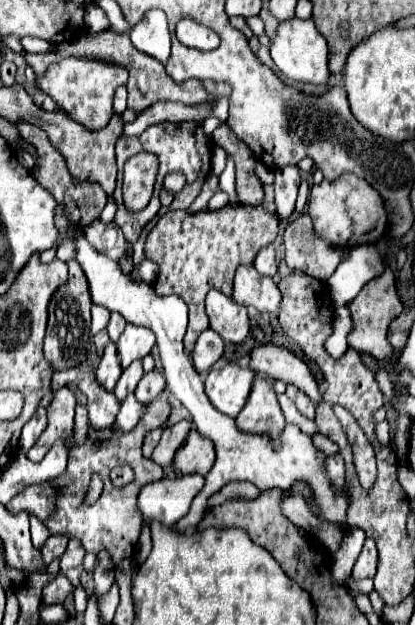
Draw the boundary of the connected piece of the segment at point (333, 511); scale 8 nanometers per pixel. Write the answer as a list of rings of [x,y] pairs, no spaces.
[[[81,237],[77,241],[77,261],[81,263],[81,267],[89,279],[93,303],[105,305],[107,309],[121,313],[127,321],[131,321],[135,325],[145,325],[145,327],[153,329],[153,333],[157,335],[159,357],[161,357],[163,371],[165,371],[163,375],[167,381],[167,387],[163,393],[177,397],[189,409],[197,431],[215,443],[215,451],[217,451],[215,465],[205,475],[205,487],[195,497],[191,511],[173,525],[173,529],[177,533],[185,533],[189,527],[197,527],[197,523],[201,521],[201,517],[207,509],[207,499],[229,481],[249,481],[249,483],[255,483],[259,489],[273,489],[273,487],[289,489],[295,481],[303,479],[311,485],[311,489],[315,493],[315,503],[321,509],[319,517],[325,521],[331,521],[331,523],[345,525],[343,519],[345,519],[345,509],[347,509],[347,489],[343,489],[341,493],[335,493],[335,489],[331,487],[331,483],[327,479],[325,467],[323,467],[325,455],[313,447],[309,435],[305,435],[297,425],[287,425],[281,439],[277,439],[281,443],[277,443],[277,447],[275,447],[275,441],[267,441],[267,437],[241,433],[235,427],[233,417],[223,415],[221,411],[217,411],[211,405],[211,401],[205,395],[205,387],[203,387],[205,381],[199,377],[189,355],[183,349],[183,337],[187,331],[187,305],[183,303],[183,299],[179,295],[169,295],[169,297],[155,295],[155,291],[149,283],[133,281],[129,275],[123,275],[117,261],[95,251],[87,243],[85,237]]]

